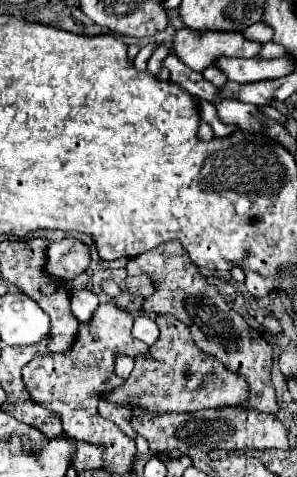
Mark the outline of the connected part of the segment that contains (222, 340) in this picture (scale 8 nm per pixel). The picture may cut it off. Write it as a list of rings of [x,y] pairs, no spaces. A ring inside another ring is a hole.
[[[160,248],[146,252],[142,256],[136,256],[126,264],[128,276],[148,272],[158,282],[156,292],[144,300],[144,312],[146,314],[172,314],[178,320],[186,322],[188,328],[192,330],[192,338],[194,338],[196,346],[200,346],[200,350],[204,350],[206,354],[212,354],[214,358],[220,358],[220,362],[224,362],[226,366],[232,366],[232,370],[240,370],[240,374],[244,374],[244,378],[248,378],[248,384],[252,386],[252,402],[248,402],[248,406],[240,406],[240,408],[250,408],[250,410],[254,408],[258,412],[276,414],[278,400],[276,400],[272,378],[270,378],[272,346],[256,330],[252,330],[236,310],[232,310],[226,304],[224,296],[214,286],[210,286],[208,280],[202,276],[200,268],[196,268],[192,278],[186,276],[182,268],[184,268],[184,264],[180,264],[176,268],[166,266],[160,256]]]

